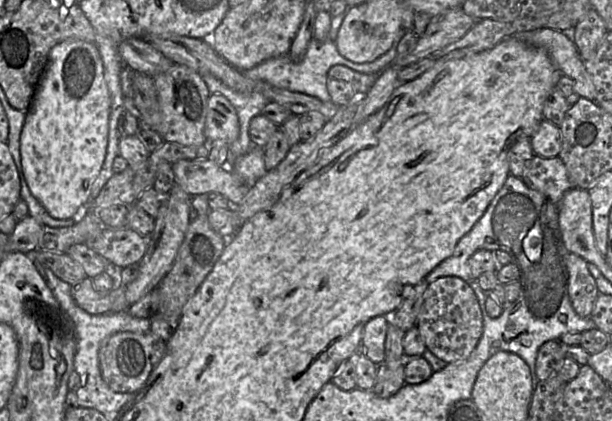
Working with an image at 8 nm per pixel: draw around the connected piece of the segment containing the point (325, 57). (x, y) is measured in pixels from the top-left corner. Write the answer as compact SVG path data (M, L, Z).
M401 29L395 37L394 43L390 48L389 53L386 53L384 57L377 58L372 62L352 62L340 55L335 42L332 41L330 38L327 38L324 41L318 41L317 39L312 37L306 50L306 53L300 62L294 62L289 55L283 55L267 59L261 62L260 64L256 65L255 67L242 72L251 80L265 81L275 87L291 90L294 92L304 93L306 95L316 97L322 100L323 102L332 102L331 96L329 95L326 85L328 72L332 66L344 65L357 72L366 74L379 74L381 71L391 65L395 60L397 56L398 44L403 38L402 33L403 29Z

